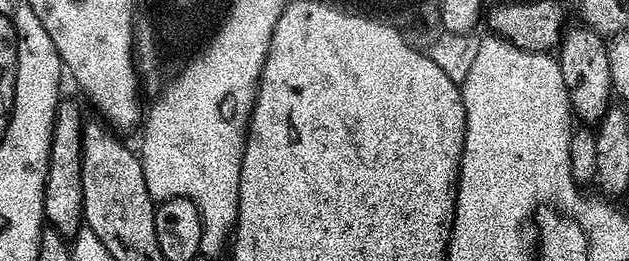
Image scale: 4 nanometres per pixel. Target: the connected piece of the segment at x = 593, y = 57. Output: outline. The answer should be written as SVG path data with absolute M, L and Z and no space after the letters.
M586 26L568 27L557 49L561 78L565 78L567 103L570 111L583 126L598 125L613 104L613 89L609 74L608 41L600 33Z

